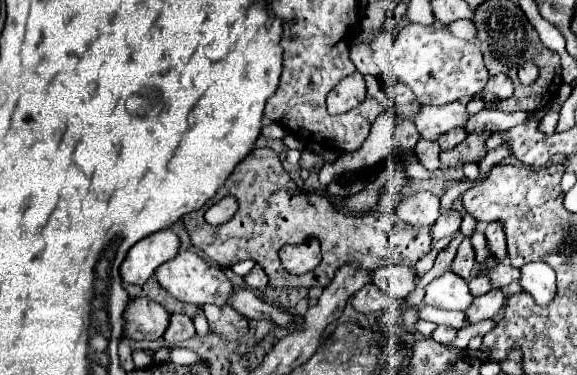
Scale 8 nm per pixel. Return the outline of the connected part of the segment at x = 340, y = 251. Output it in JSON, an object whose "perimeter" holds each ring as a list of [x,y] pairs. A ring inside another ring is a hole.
{"perimeter":[[[270,148],[252,150],[246,160],[242,160],[232,172],[230,180],[216,192],[210,204],[216,204],[218,198],[234,196],[238,202],[236,214],[220,224],[210,226],[204,220],[204,210],[190,212],[182,218],[186,232],[190,234],[192,244],[204,252],[210,260],[214,260],[220,268],[232,268],[238,260],[254,260],[258,262],[270,278],[270,286],[278,288],[326,288],[336,270],[344,264],[352,264],[360,270],[372,270],[382,266],[402,264],[414,266],[422,256],[432,250],[432,232],[418,232],[418,228],[402,228],[400,232],[392,232],[392,240],[384,240],[384,214],[375,211],[365,214],[344,214],[340,212],[326,196],[310,194],[300,190],[294,180],[284,170],[278,154]],[[308,236],[316,236],[322,244],[322,262],[316,270],[294,276],[288,274],[280,266],[278,250],[284,244],[300,244]]]}

